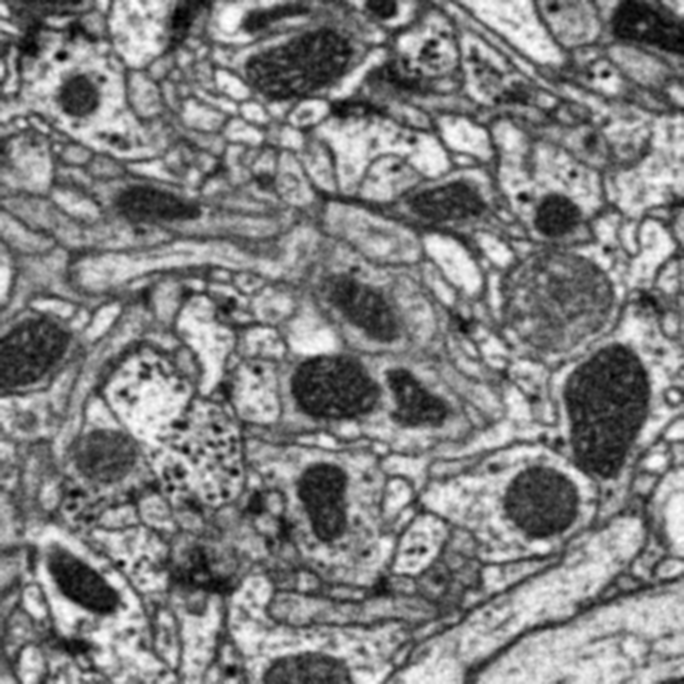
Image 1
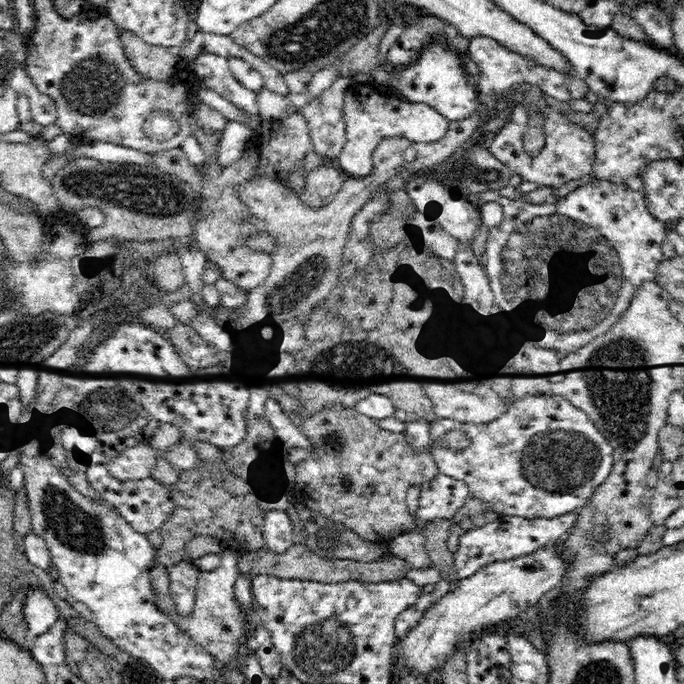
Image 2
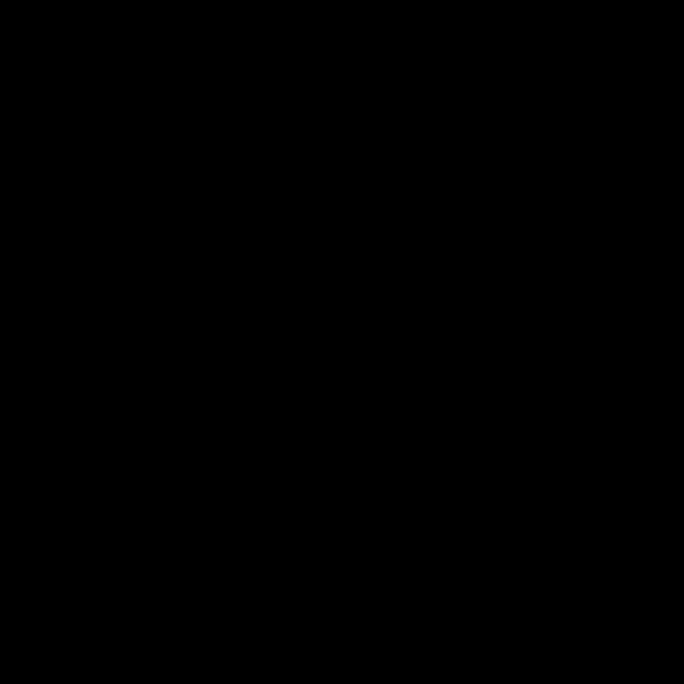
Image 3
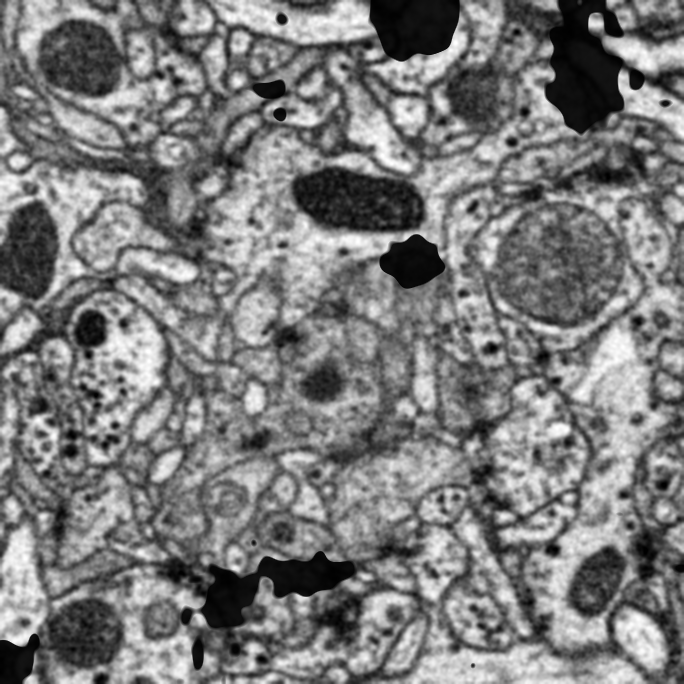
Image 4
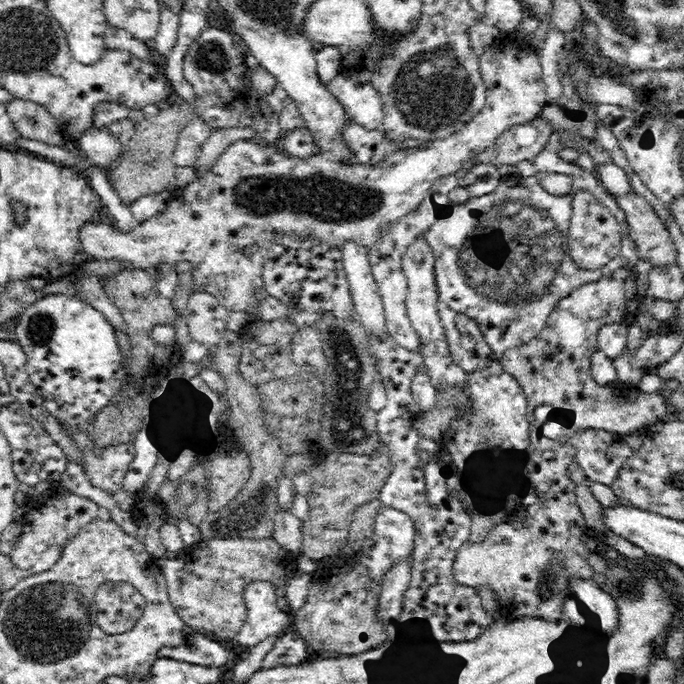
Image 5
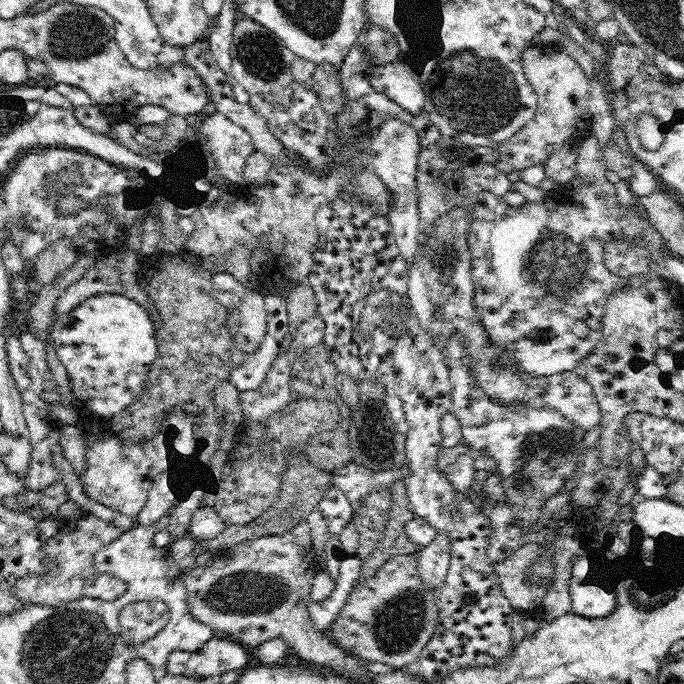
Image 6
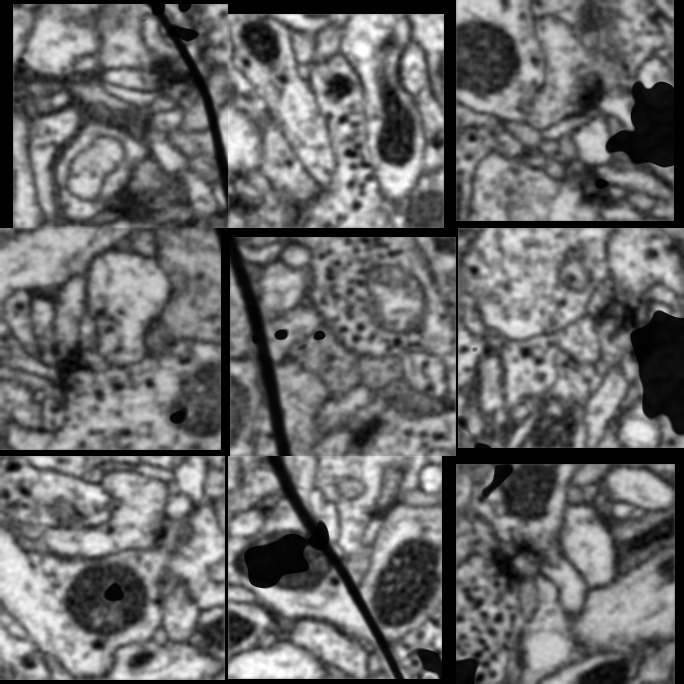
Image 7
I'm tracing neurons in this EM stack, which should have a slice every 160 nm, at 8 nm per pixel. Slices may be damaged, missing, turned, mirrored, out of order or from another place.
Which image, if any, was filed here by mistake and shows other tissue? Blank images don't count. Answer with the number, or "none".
none

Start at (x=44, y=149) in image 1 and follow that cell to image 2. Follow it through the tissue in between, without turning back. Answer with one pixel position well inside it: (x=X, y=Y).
(x=22, y=166)

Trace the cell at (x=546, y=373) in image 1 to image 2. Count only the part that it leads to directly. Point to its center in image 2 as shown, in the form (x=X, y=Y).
(x=526, y=356)

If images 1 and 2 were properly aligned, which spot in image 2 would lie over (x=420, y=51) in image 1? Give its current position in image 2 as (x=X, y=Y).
(x=426, y=31)

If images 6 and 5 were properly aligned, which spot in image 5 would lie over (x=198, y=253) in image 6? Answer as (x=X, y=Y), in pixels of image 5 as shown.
(x=142, y=257)

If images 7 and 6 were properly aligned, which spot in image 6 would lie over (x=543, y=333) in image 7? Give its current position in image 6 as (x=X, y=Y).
(x=530, y=376)

